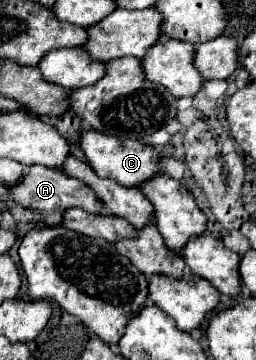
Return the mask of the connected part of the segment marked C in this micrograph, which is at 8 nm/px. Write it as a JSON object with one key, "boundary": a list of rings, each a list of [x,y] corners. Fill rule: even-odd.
{"boundary":[[[82,131],[80,147],[82,147],[84,155],[88,157],[88,163],[96,171],[96,175],[100,175],[104,179],[112,179],[124,187],[140,187],[154,175],[162,173],[162,167],[160,167],[162,157],[154,151],[154,147],[144,145],[140,141],[116,139],[112,135],[104,135],[98,131]]]}

